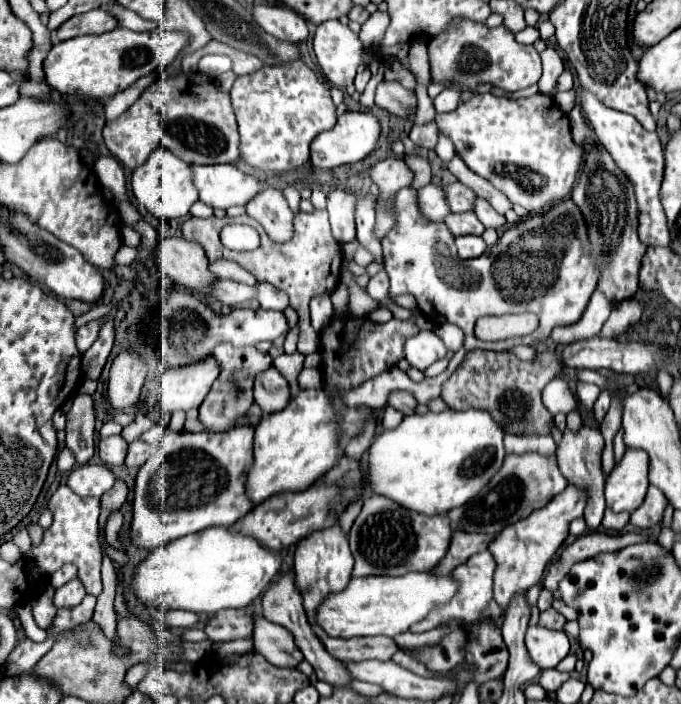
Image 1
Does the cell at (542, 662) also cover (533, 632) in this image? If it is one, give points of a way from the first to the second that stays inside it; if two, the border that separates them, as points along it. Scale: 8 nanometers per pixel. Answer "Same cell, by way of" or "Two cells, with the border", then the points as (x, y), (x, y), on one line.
Same cell, by way of (545, 640)

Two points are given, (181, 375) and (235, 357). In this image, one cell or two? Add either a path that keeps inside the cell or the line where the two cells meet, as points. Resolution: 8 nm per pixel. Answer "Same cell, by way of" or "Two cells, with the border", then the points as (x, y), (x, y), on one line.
Two cells, with the border (199, 408), (220, 374), (220, 364), (215, 356), (212, 355)

